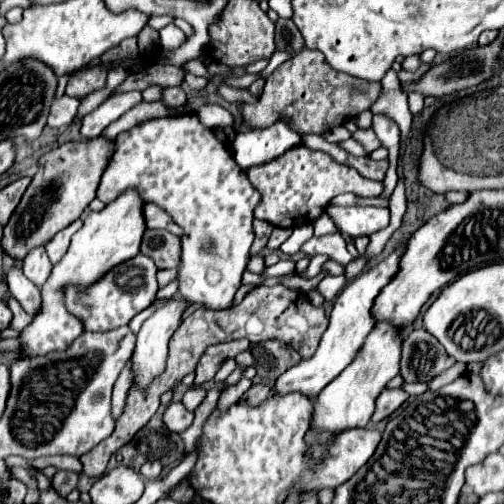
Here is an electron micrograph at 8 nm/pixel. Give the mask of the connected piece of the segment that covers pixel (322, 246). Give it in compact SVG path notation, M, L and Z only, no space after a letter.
M330 233L330 235L322 235L322 237L312 237L308 239L302 249L300 249L304 255L330 255L334 261L342 263L342 265L348 265L354 257L348 251L346 251L346 241L340 233Z

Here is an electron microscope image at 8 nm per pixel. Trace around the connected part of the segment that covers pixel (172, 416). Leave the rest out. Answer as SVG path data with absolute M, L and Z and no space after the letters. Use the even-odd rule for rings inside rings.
M170 403L162 415L162 423L170 433L180 433L192 425L194 413L186 411L182 403Z

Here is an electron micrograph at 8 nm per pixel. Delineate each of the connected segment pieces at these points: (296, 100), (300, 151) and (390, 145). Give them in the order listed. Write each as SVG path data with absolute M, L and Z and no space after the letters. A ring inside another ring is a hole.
M302 49L300 53L292 55L286 63L282 63L278 69L274 69L262 89L262 95L258 97L258 103L254 105L242 105L242 121L250 129L264 129L274 123L278 123L282 117L292 131L296 131L300 137L310 133L324 133L332 127L344 125L344 121L356 117L364 109L370 109L370 105L380 95L380 83L368 83L344 73L338 73L330 69L324 55L316 49Z
M296 145L270 163L252 167L248 171L248 179L262 195L258 207L254 209L254 217L276 227L298 227L316 221L324 213L326 205L340 193L350 191L358 197L380 197L380 193L384 191L382 183L364 179L352 167L340 165L330 159L330 155L322 151L310 151L304 145Z
M374 115L372 129L374 129L376 137L380 139L380 143L388 149L390 165L396 165L398 151L400 151L400 129L398 129L398 125L386 115Z

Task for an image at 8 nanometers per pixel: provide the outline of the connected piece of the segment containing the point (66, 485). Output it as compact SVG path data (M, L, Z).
M58 471L58 473L54 475L54 479L52 479L54 489L56 489L62 497L66 497L72 489L76 489L76 483L78 483L78 475L72 473L72 471Z

